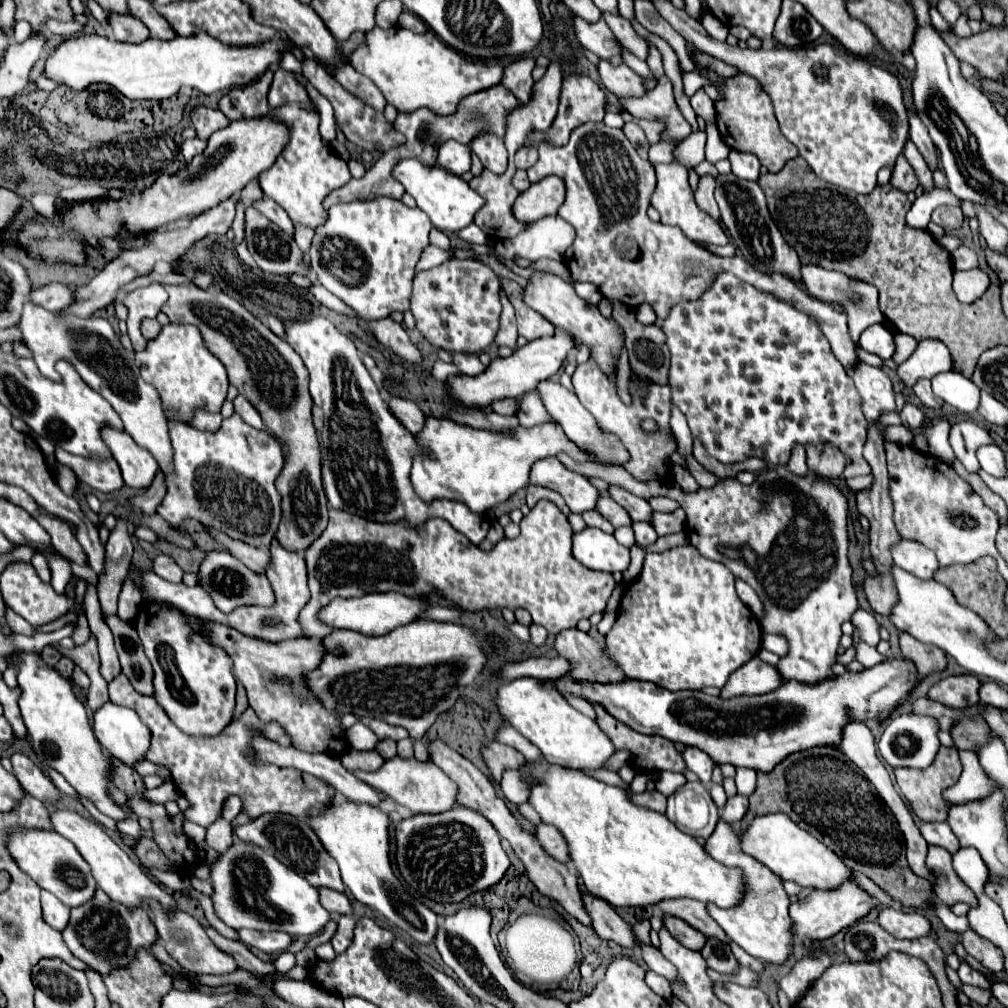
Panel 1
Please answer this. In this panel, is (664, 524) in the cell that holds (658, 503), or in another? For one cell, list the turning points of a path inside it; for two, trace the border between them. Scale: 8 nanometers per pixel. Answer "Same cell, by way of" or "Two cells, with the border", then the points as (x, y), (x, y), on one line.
Two cells, with the border (654, 512), (672, 513), (673, 511), (676, 511), (678, 508), (680, 508)

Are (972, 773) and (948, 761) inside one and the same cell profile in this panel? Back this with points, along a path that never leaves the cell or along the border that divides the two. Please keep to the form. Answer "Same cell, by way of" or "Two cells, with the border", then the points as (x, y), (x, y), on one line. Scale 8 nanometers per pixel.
Two cells, with the border (950, 804), (944, 800), (942, 794), (945, 789), (955, 786), (961, 776), (962, 763), (958, 750)

